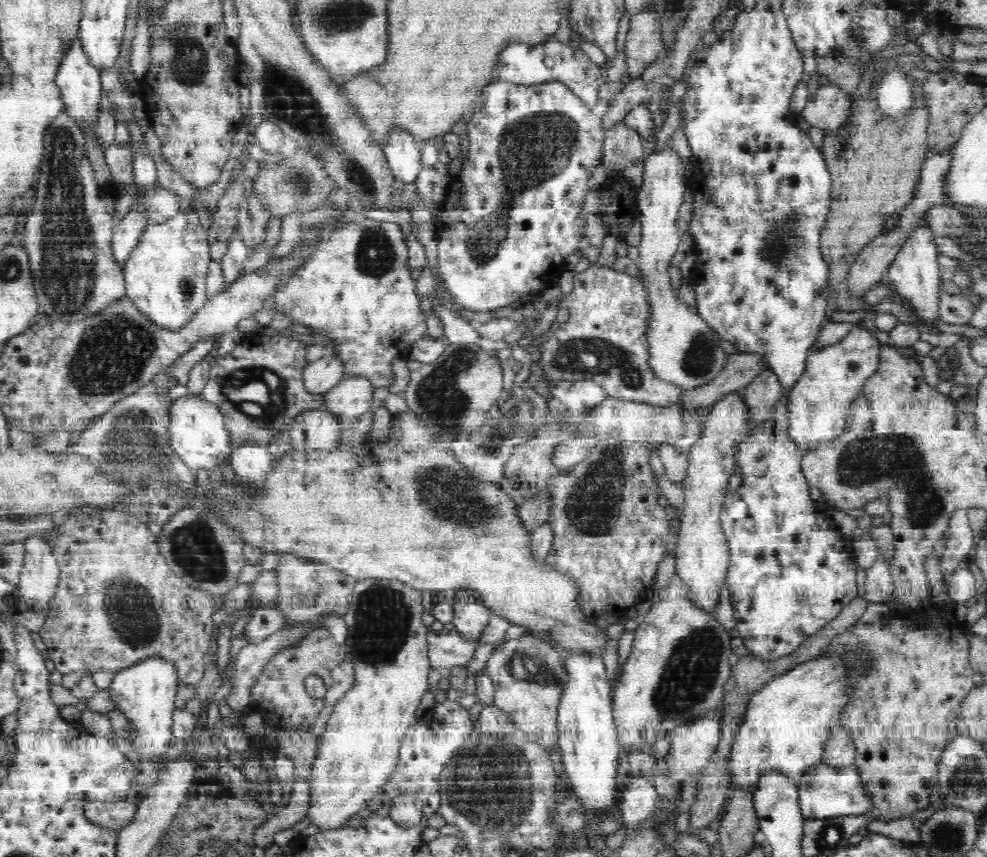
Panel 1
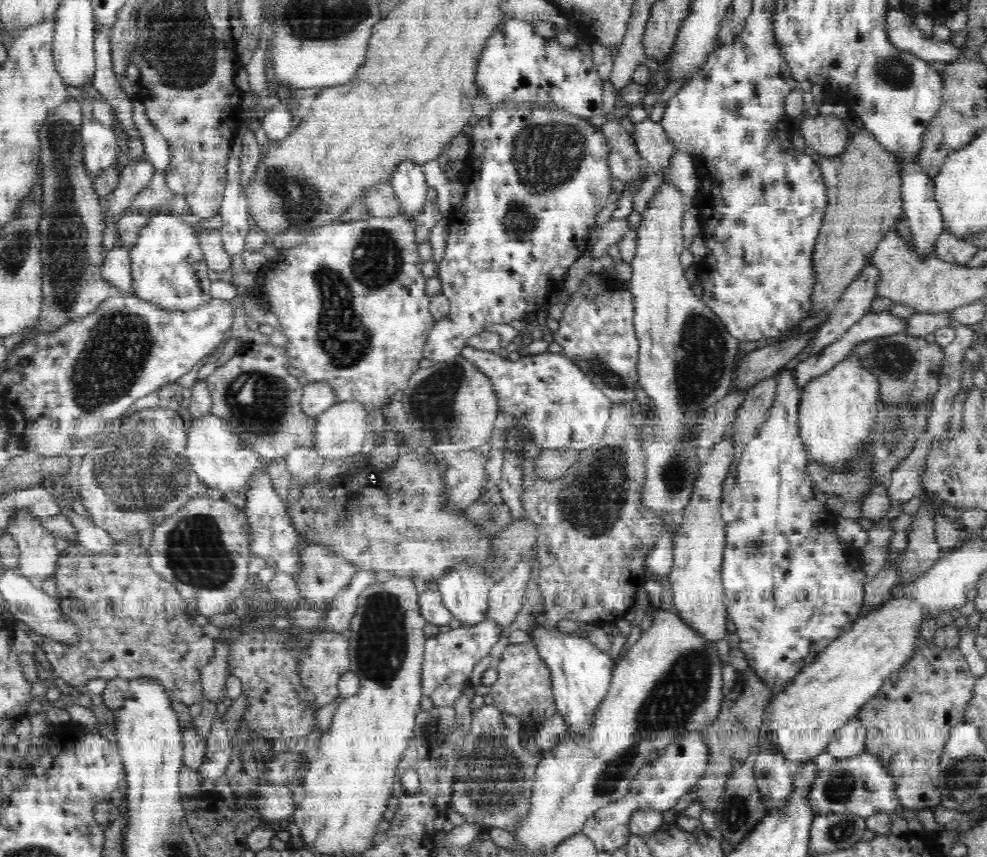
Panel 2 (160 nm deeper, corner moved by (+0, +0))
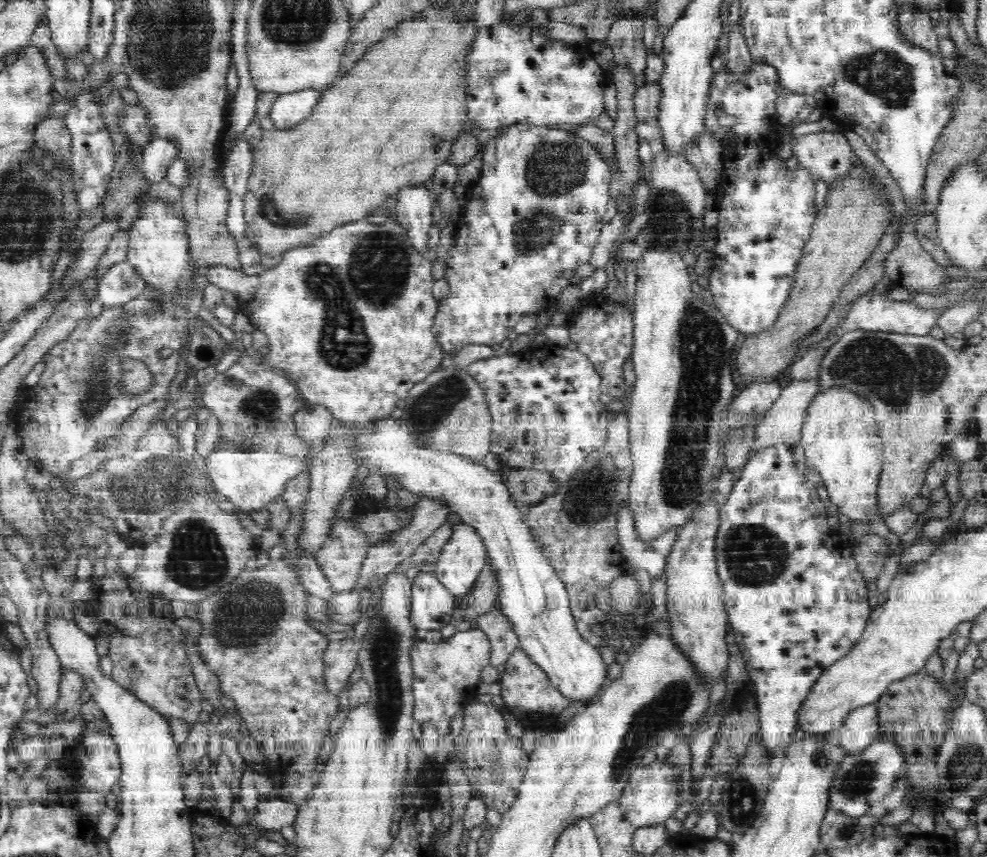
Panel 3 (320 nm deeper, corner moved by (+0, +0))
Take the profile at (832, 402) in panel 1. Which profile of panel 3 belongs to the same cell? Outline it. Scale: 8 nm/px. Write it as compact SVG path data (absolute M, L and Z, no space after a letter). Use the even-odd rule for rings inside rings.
M846 385L820 389L806 410L799 444L805 450L808 465L821 476L830 503L834 503L840 515L866 524L883 518L876 497L884 455L876 414L866 397Z

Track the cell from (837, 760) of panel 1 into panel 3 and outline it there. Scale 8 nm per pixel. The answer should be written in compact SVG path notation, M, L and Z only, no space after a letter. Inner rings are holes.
M875 703L854 709L835 732L845 754L855 756L878 738Z

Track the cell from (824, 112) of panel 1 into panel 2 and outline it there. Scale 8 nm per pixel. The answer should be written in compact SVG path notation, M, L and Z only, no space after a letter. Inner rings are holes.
M816 118L804 120L799 130L807 149L826 157L836 157L847 148L849 129L838 118Z

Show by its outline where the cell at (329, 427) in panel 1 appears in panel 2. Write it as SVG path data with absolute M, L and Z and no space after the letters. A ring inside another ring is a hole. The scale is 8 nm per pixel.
M313 444L291 450L284 459L291 472L292 482L300 485L316 476L324 464Z

